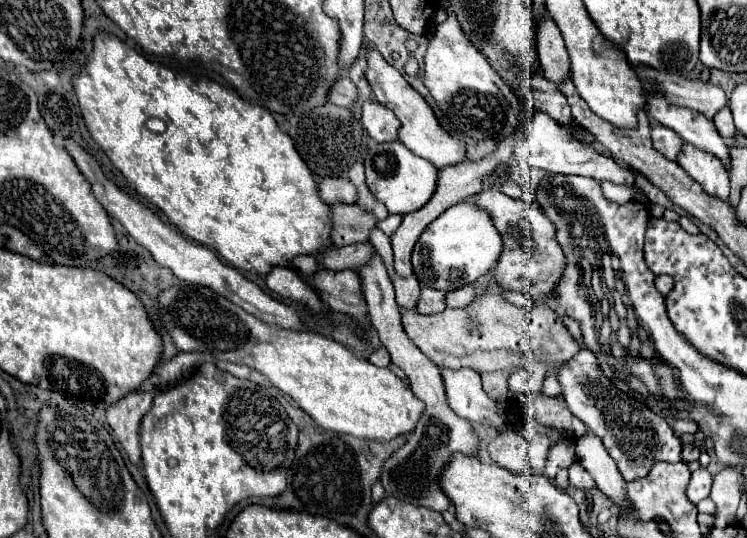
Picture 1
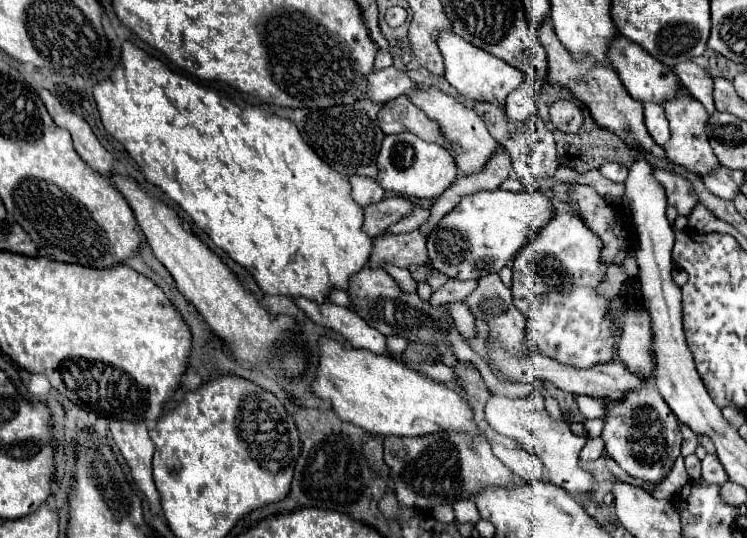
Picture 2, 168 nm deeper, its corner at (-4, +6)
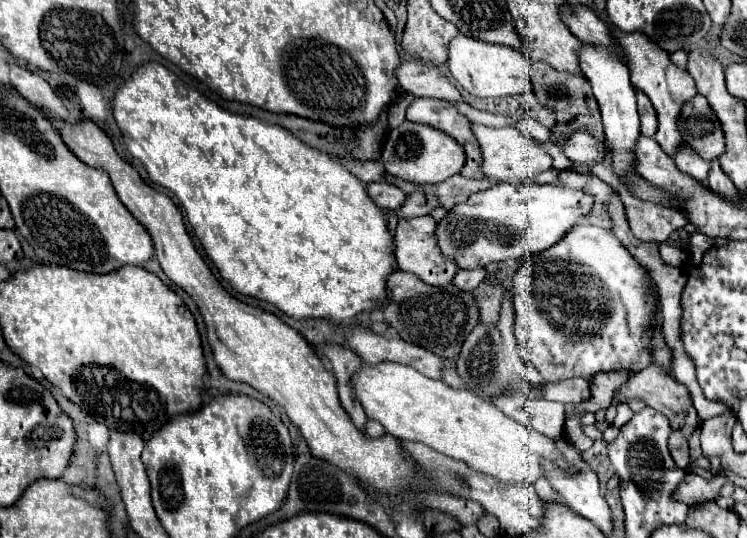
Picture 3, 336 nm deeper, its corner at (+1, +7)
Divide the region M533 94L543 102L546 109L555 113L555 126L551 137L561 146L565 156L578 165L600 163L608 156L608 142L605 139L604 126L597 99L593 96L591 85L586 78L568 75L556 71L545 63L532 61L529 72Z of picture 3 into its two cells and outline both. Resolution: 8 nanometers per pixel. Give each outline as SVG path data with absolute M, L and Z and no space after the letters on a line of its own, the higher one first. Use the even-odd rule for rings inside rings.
M532 61L529 72L533 94L543 102L546 109L555 113L555 126L552 126L551 137L559 146L564 145L575 132L588 132L594 140L606 141L601 112L597 99L593 96L591 85L586 78L568 75L567 72L556 71L545 63Z
M575 132L561 146L565 156L578 165L600 163L608 156L608 142L594 140L588 132Z

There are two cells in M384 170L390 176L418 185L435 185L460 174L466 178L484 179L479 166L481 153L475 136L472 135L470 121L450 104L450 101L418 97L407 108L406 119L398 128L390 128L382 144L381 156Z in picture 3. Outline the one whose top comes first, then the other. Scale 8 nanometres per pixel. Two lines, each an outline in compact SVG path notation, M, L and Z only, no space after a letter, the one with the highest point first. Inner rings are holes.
M418 97L407 108L406 120L414 124L424 124L424 127L435 128L436 131L451 136L464 151L465 164L461 175L471 179L484 179L484 174L479 169L480 148L472 135L470 121L450 101Z
M405 119L398 128L390 128L386 133L379 161L390 176L407 183L430 186L460 174L465 164L465 156L463 148L451 136Z

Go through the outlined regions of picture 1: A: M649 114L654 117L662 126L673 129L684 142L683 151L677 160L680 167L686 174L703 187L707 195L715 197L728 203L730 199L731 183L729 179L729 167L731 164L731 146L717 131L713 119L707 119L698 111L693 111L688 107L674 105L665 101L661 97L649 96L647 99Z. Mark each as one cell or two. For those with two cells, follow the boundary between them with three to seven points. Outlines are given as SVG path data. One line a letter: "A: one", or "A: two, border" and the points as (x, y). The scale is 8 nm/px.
A: two, border (685, 142), (689, 142), (713, 154), (727, 170)

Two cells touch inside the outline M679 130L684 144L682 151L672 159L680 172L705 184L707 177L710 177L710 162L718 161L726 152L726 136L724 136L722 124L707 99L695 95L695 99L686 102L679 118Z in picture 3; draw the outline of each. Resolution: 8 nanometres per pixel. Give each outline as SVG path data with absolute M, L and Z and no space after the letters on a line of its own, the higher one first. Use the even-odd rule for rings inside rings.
M703 96L686 102L679 118L679 130L688 144L703 160L718 161L726 152L726 136L719 118Z
M684 143L682 146L682 151L678 152L678 155L672 157L673 161L680 172L684 172L684 175L689 175L699 180L701 183L706 183L707 177L710 177L711 164L693 148Z

